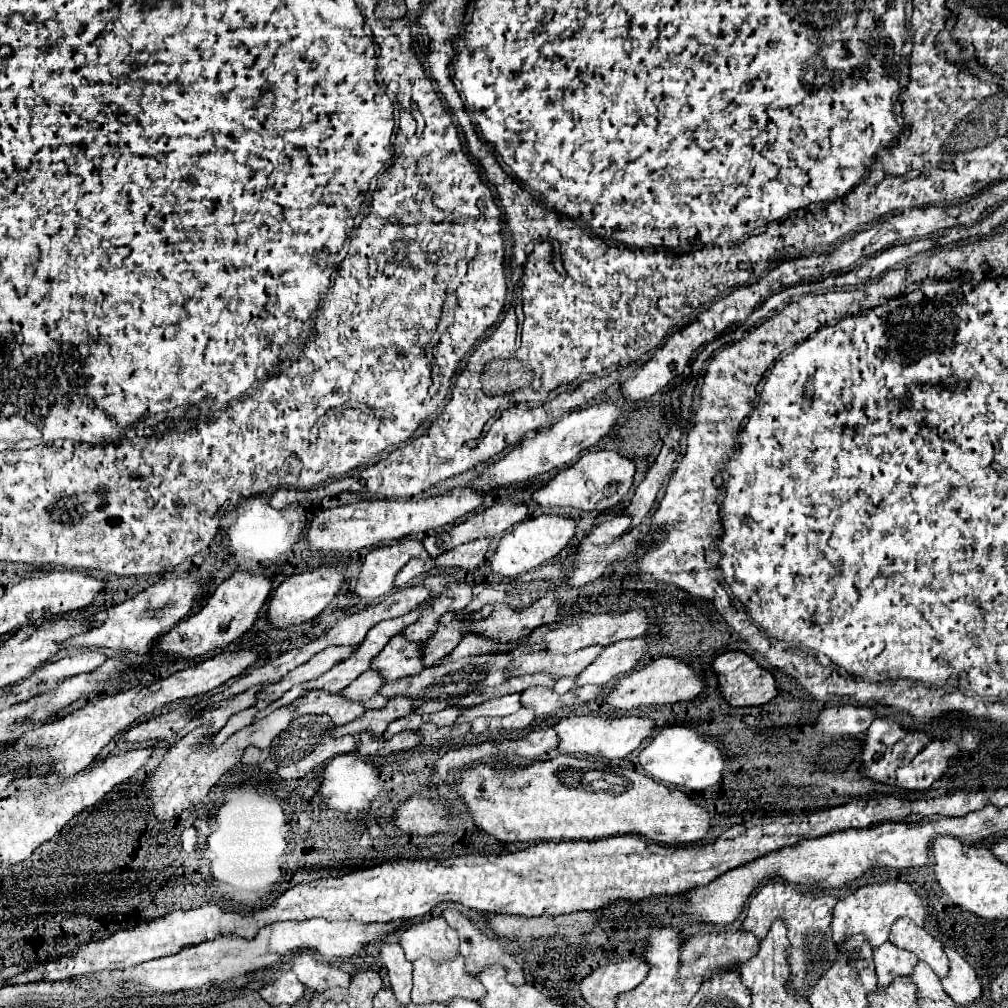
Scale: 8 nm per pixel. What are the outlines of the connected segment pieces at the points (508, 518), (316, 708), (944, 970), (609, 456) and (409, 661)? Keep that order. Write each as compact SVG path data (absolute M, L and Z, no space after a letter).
M499 499L493 507L483 513L471 515L467 521L453 525L449 533L439 533L441 545L445 551L469 543L481 537L501 537L511 531L517 523L527 517L527 505L515 503L511 499Z
M309 691L295 703L295 717L303 715L329 715L333 725L345 725L357 719L365 709L361 703L345 699L341 693L329 695L325 691Z
M901 917L895 921L889 933L889 941L905 951L915 953L921 961L931 965L931 969L943 979L949 973L949 961L943 951L943 943L931 937L923 927L917 927L911 919Z
M589 451L575 465L561 469L547 485L537 489L531 499L539 507L573 507L579 511L603 511L617 505L633 485L633 461L613 451Z
M395 635L373 659L371 669L379 671L385 683L421 673L423 671L421 643L411 643L405 637Z

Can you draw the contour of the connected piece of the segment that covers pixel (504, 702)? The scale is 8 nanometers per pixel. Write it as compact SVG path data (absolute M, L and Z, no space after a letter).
M515 693L515 695L505 695L505 697L499 697L499 699L491 699L491 701L485 701L481 705L469 707L469 709L465 709L459 715L459 719L455 721L455 725L471 723L477 717L505 717L505 715L511 715L511 713L515 713L521 707L519 697L521 695Z

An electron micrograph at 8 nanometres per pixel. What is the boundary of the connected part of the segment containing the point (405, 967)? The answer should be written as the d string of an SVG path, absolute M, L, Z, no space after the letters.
M383 943L379 957L383 961L383 965L387 967L389 973L389 983L391 989L397 997L397 1001L407 1007L411 1003L411 973L413 973L413 965L405 959L403 949L399 943Z

